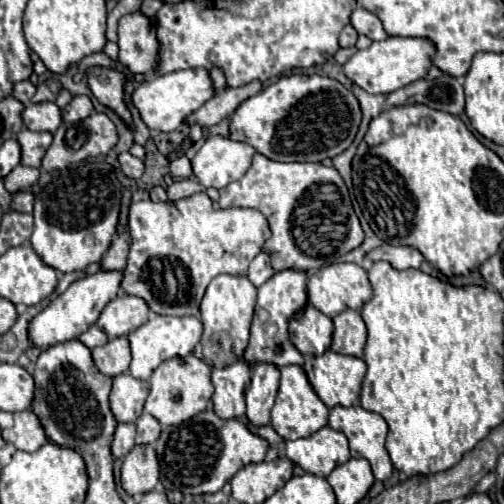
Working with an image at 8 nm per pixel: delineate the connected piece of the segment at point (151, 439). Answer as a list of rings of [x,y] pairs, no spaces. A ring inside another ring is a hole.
[[[143,414],[137,420],[137,438],[135,438],[135,444],[155,444],[159,432],[161,432],[161,424],[157,420],[153,420],[153,416]]]

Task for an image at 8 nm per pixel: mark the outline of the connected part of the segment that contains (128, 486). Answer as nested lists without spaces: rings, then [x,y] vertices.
[[[135,446],[129,456],[125,456],[121,466],[121,486],[123,490],[139,498],[151,492],[159,482],[159,462],[151,446]]]

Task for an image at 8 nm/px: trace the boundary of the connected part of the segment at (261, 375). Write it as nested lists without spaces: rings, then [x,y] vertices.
[[[269,364],[251,368],[251,384],[247,390],[247,418],[253,426],[271,424],[271,408],[279,388],[279,370]]]

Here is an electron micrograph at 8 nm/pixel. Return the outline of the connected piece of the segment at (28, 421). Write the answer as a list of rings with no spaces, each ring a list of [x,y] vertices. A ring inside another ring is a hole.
[[[31,410],[15,412],[13,418],[15,418],[15,424],[1,432],[5,442],[13,444],[17,450],[23,450],[23,452],[35,452],[37,448],[47,444],[41,422]]]

